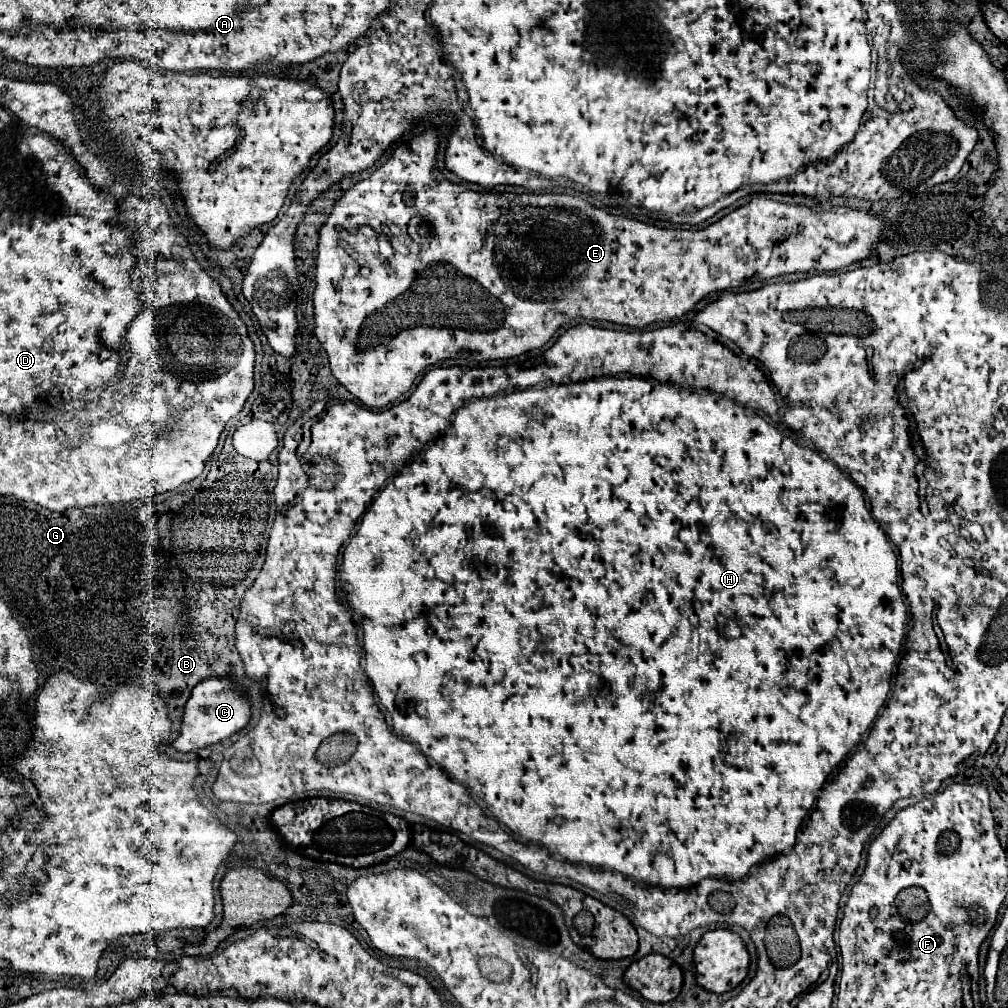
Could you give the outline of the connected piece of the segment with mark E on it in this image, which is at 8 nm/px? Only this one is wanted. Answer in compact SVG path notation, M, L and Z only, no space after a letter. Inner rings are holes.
M426 129L420 137L416 137L416 139L412 139L412 141L408 143L408 151L404 151L404 155L392 155L392 159L386 161L386 163L384 163L378 171L374 171L368 179L356 183L350 191L346 191L346 193L342 195L342 199L336 203L336 207L334 207L332 215L328 217L328 221L324 223L324 227L320 229L318 267L316 267L316 291L314 291L314 319L316 319L316 329L314 329L314 333L316 333L318 341L322 343L322 347L326 349L328 357L330 357L330 367L332 367L332 373L334 373L334 377L338 379L338 383L342 383L356 399L360 399L360 401L362 401L366 407L370 407L370 409L382 409L382 407L390 405L392 401L396 401L396 399L398 399L400 395L404 395L406 391L410 391L410 387L414 385L416 377L418 377L426 367L434 367L436 363L442 363L442 361L446 361L446 359L472 359L472 361L510 359L510 357L528 353L528 351L532 351L532 349L544 347L544 345L550 341L550 337L552 337L566 321L572 321L572 319L578 319L578 317L582 317L582 319L586 321L610 321L610 323L616 323L616 325L628 325L628 327L638 327L638 329L642 329L642 327L646 327L646 325L650 325L650 323L656 323L656 321L678 319L678 317L686 315L686 313L688 313L702 297L706 297L708 293L726 291L726 289L738 287L740 283L744 283L744 281L748 281L748 279L760 279L760 281L764 281L764 279L772 279L772 277L780 277L780 275L788 275L788 273L808 273L808 271L836 271L836 269L844 269L844 267L848 267L848 265L852 265L852 263L856 263L856 261L866 259L866 257L872 253L874 245L880 241L880 235L882 235L882 229L884 229L882 219L876 217L876 215L870 215L870 213L866 213L866 211L854 211L854 209L848 209L848 207L832 207L832 209L828 209L828 211L824 211L824 213L814 213L810 207L786 205L786 203L772 201L772 199L766 199L766 197L756 197L756 199L752 199L748 205L744 205L744 207L728 213L726 217L722 217L720 221L708 225L706 229L660 229L660 227L654 227L654 225L648 225L648 223L640 223L640 221L636 221L636 219L610 215L610 213L606 213L606 211L602 211L602 209L596 209L596 207L592 207L590 203L586 203L584 199L574 197L574 195L550 195L550 193L548 193L548 195L526 195L526 193L516 195L516 193L476 193L476 191L470 191L470 189L464 187L464 185L456 185L456 183L450 183L450 181L442 179L442 175L440 175L438 171L432 171L432 167L436 165L436 149L438 149L438 133L436 133L434 129ZM368 223L380 223L380 233L384 233L382 225L388 225L388 223L394 225L394 227L392 227L392 237L398 237L398 245L394 247L394 255L392 255L390 259L384 259L384 257L378 255L372 247L364 249L366 237L364 237L362 233L358 233L358 229L360 229L362 225L368 225ZM340 249L344 249L344 253L348 253L348 255L342 257L342 255L340 255ZM480 285L482 285L488 293L480 293ZM492 299L502 305L502 309L504 309L502 315L492 315Z

